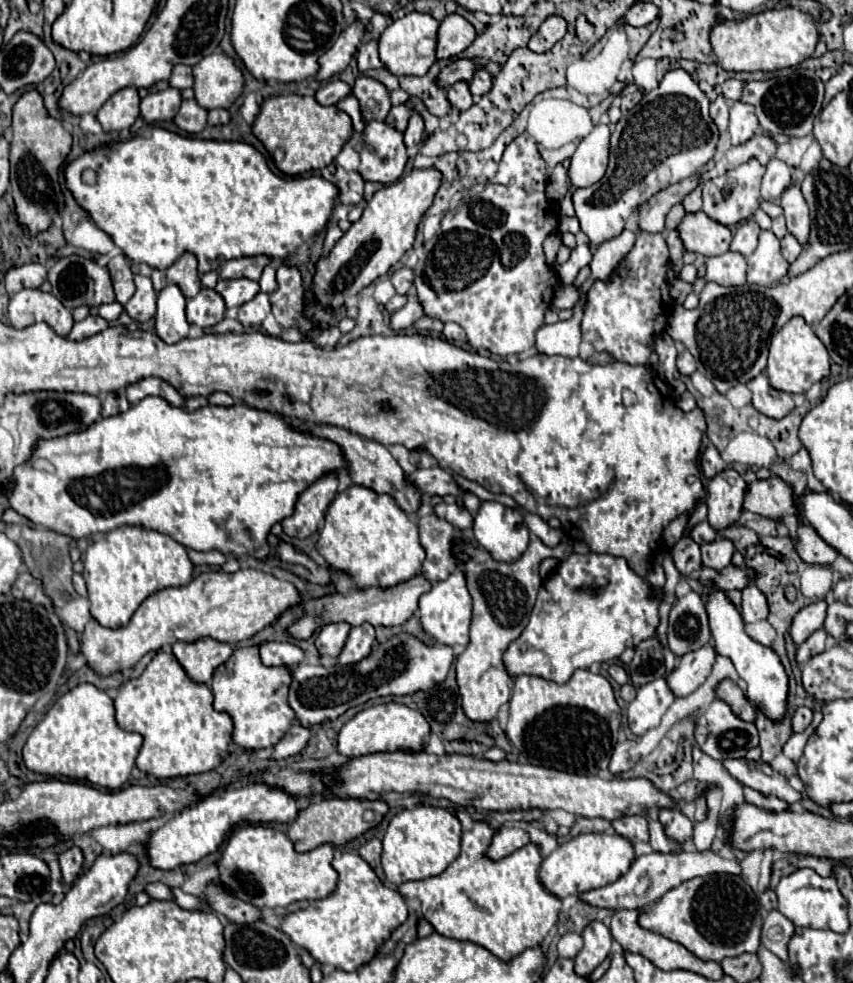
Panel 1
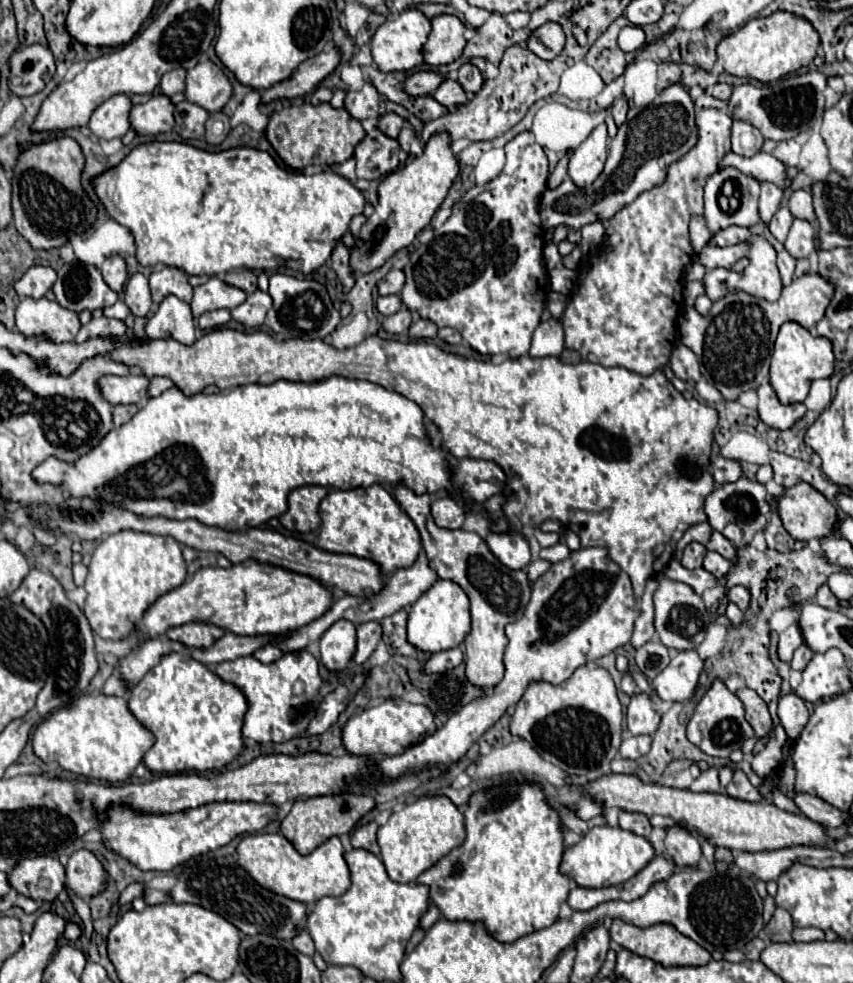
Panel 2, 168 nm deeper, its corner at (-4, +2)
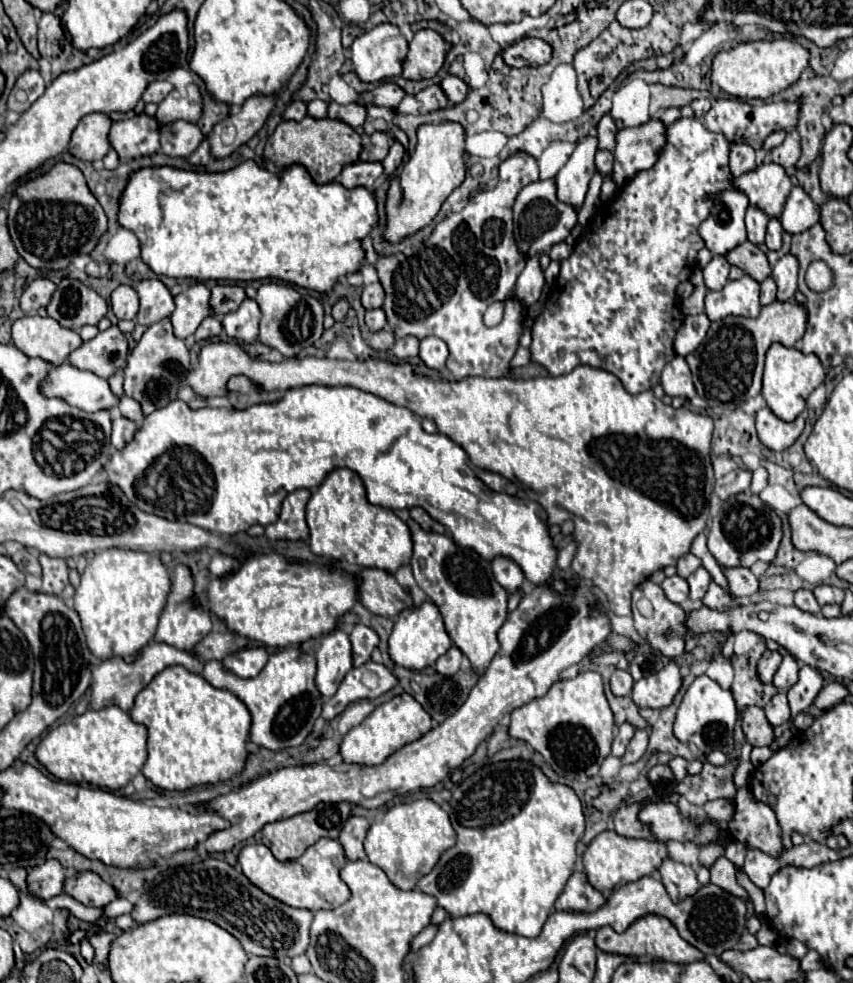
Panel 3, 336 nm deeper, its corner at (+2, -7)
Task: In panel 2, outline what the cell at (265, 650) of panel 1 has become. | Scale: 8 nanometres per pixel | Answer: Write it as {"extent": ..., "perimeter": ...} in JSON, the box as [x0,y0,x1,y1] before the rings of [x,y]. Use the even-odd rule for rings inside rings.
{"extent":[253,645,285,663],"perimeter":[[[265,645],[253,653],[253,657],[259,659],[261,663],[273,663],[275,659],[281,659],[283,655],[285,655],[285,651],[279,649],[277,645]]]}

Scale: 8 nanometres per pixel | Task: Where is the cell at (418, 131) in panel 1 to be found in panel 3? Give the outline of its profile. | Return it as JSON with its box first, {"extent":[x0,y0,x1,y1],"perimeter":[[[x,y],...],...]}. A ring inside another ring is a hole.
{"extent":[381,140,405,174],"perimeter":[[[395,140],[393,144],[391,144],[391,148],[389,148],[389,154],[385,156],[385,160],[381,162],[383,164],[383,168],[385,168],[385,174],[393,174],[393,172],[397,172],[397,168],[401,166],[401,162],[403,162],[403,154],[405,154],[405,150],[403,150],[403,146]]]}

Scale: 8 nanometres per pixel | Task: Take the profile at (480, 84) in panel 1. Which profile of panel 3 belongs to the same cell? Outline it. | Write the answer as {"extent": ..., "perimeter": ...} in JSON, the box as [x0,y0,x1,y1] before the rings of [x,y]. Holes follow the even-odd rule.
{"extent":[441,74,469,104],"perimeter":[[[447,74],[447,76],[441,80],[441,88],[443,88],[447,100],[453,102],[453,104],[459,104],[461,100],[465,100],[465,96],[467,96],[467,92],[469,92],[469,86],[467,86],[461,78],[451,76],[451,74]]]}

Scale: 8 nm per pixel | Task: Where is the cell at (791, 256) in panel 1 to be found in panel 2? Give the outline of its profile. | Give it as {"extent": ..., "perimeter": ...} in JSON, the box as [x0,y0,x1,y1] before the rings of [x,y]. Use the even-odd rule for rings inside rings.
{"extent":[777,251,795,285],"perimeter":[[[779,251],[777,255],[777,267],[779,267],[779,273],[781,273],[781,279],[783,279],[783,285],[789,285],[791,279],[793,279],[793,271],[795,271],[795,257],[789,255],[789,251]]]}

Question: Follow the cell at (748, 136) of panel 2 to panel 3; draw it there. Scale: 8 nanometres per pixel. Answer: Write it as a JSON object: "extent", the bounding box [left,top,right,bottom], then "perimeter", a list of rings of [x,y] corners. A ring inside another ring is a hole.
{"extent":[729,144,757,176],"perimeter":[[[733,144],[731,146],[731,156],[729,156],[729,168],[731,168],[733,176],[741,176],[741,174],[757,168],[755,150],[747,144]]]}

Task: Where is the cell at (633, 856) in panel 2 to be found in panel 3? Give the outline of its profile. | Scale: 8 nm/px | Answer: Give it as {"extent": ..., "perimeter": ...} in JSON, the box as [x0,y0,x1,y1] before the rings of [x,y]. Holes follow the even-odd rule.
{"extent":[583,830,667,894],"perimeter":[[[605,830],[599,836],[595,836],[593,842],[587,846],[587,852],[583,854],[585,874],[593,888],[597,888],[603,894],[609,894],[613,888],[621,888],[623,884],[635,882],[643,876],[651,876],[655,870],[659,870],[665,858],[667,848],[663,842],[645,838],[625,838],[613,830]]]}

